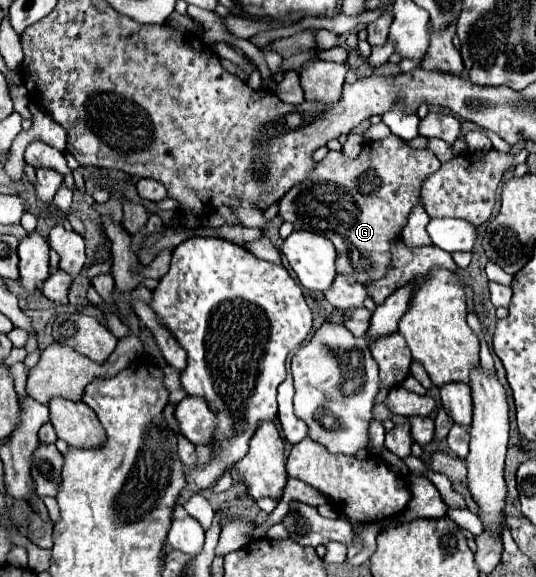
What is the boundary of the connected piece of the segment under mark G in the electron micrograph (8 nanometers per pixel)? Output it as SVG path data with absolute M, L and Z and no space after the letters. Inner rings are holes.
M389 135L381 141L367 141L359 157L349 159L341 151L329 151L323 161L317 163L315 171L303 183L297 183L289 189L279 201L279 215L283 221L295 225L295 229L305 229L319 233L333 241L337 249L337 273L351 275L357 283L367 285L375 279L381 279L389 265L389 247L399 237L401 229L407 223L407 215L419 201L419 189L423 181L439 171L441 163L429 149L413 149L395 135Z

